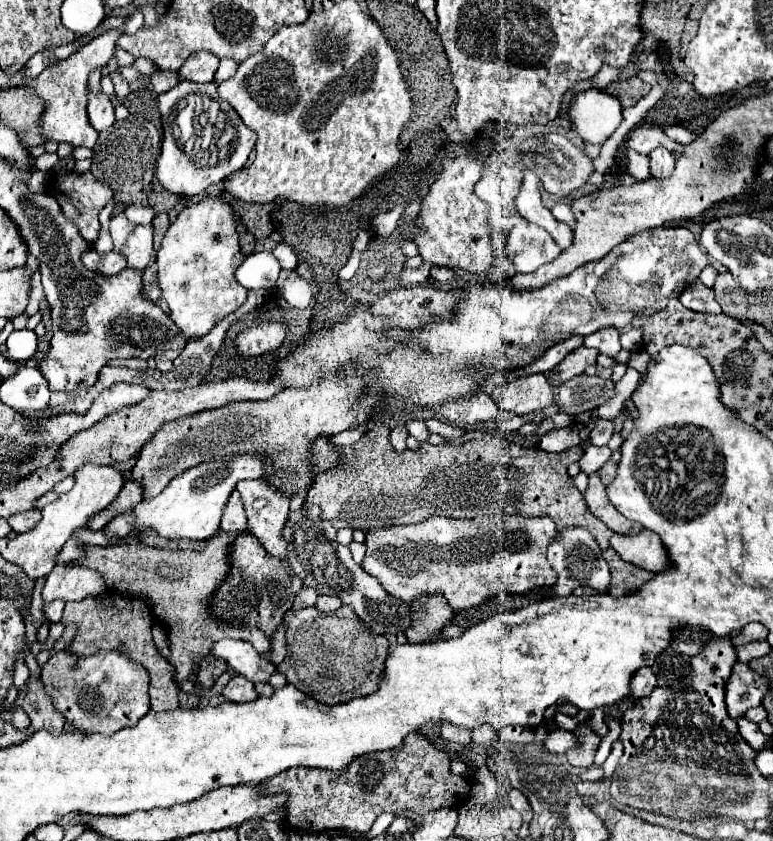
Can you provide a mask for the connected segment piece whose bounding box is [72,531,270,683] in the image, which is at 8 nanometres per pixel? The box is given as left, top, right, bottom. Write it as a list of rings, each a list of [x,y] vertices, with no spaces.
[[[218,531],[212,539],[208,539],[204,551],[154,549],[138,539],[132,539],[130,543],[120,541],[106,547],[84,545],[82,547],[84,555],[72,561],[72,565],[82,565],[102,573],[108,591],[120,591],[134,597],[144,597],[144,601],[152,607],[156,619],[160,619],[160,623],[168,631],[170,665],[174,667],[174,681],[180,683],[184,679],[190,679],[190,675],[196,671],[194,657],[208,655],[210,649],[200,649],[202,641],[210,645],[222,637],[244,639],[250,641],[258,653],[270,651],[270,639],[262,631],[222,625],[210,615],[208,609],[210,595],[218,589],[218,585],[226,577],[226,571],[230,569],[230,557],[226,551],[228,551],[228,543],[232,543],[236,535],[240,533]]]

